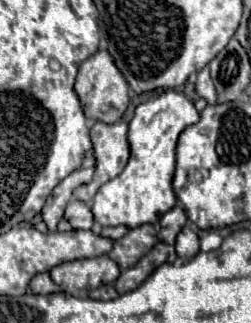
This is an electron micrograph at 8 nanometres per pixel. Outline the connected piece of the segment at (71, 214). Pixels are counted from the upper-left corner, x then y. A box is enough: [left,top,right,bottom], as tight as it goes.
[64,199,94,231]

